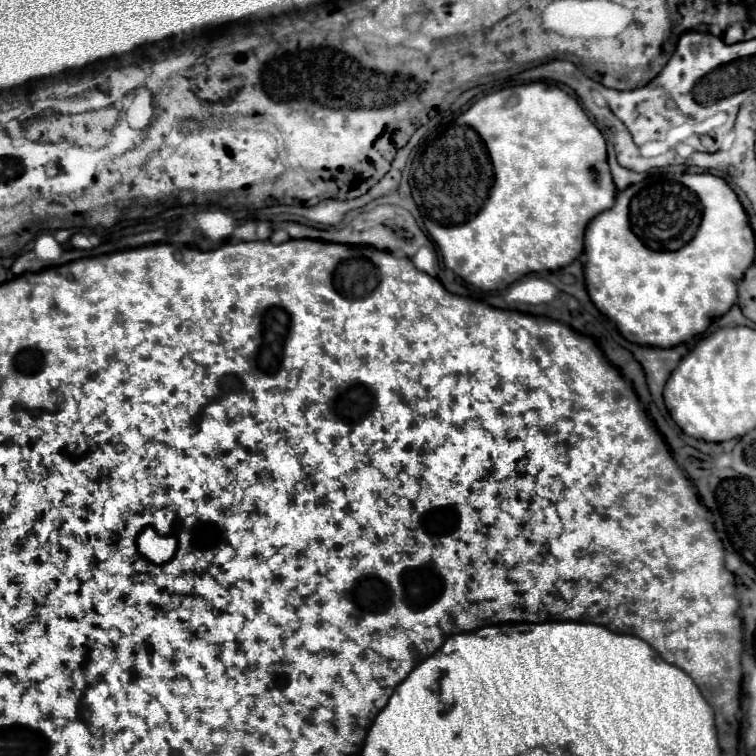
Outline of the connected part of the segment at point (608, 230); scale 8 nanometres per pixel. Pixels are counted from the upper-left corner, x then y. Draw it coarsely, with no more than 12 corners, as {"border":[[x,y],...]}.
{"border":[[653,173],[585,229],[585,285],[637,345],[737,301],[755,235],[711,173]]}

